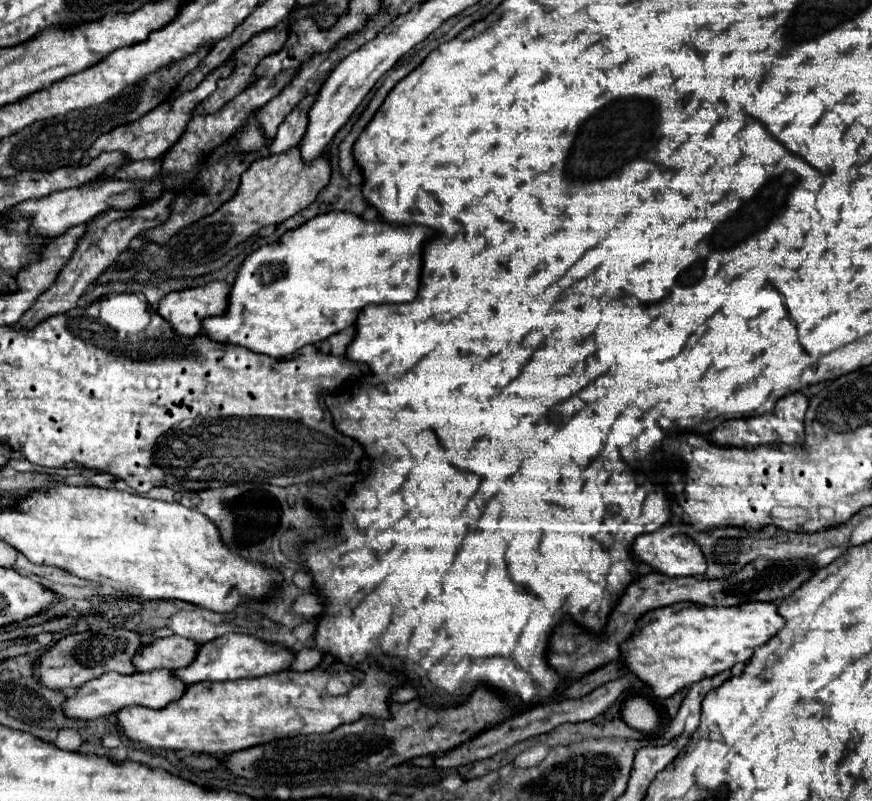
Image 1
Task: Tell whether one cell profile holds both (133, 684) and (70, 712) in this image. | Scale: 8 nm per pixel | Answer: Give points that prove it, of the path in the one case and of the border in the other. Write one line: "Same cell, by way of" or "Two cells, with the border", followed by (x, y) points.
Same cell, by way of (108, 694)

